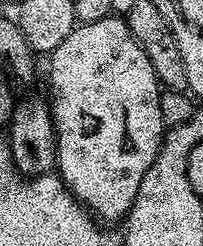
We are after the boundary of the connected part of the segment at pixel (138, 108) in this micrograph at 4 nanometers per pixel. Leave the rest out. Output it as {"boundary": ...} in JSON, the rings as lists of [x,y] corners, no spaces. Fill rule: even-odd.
{"boundary":[[[111,16],[104,20],[96,20],[87,26],[75,25],[74,30],[68,32],[68,37],[60,43],[60,48],[56,48],[48,55],[48,62],[50,62],[50,94],[48,93],[48,101],[50,103],[50,114],[54,117],[54,138],[58,141],[56,173],[59,178],[64,180],[68,189],[74,193],[78,201],[86,207],[87,211],[95,219],[101,220],[103,223],[121,223],[136,200],[136,192],[140,188],[140,180],[144,180],[144,174],[148,172],[148,168],[152,168],[152,162],[156,160],[156,156],[160,152],[164,123],[160,116],[162,90],[160,89],[156,72],[152,72],[152,64],[148,64],[148,56],[144,56],[144,48],[140,48],[140,44],[136,44],[125,17],[122,16]]]}

